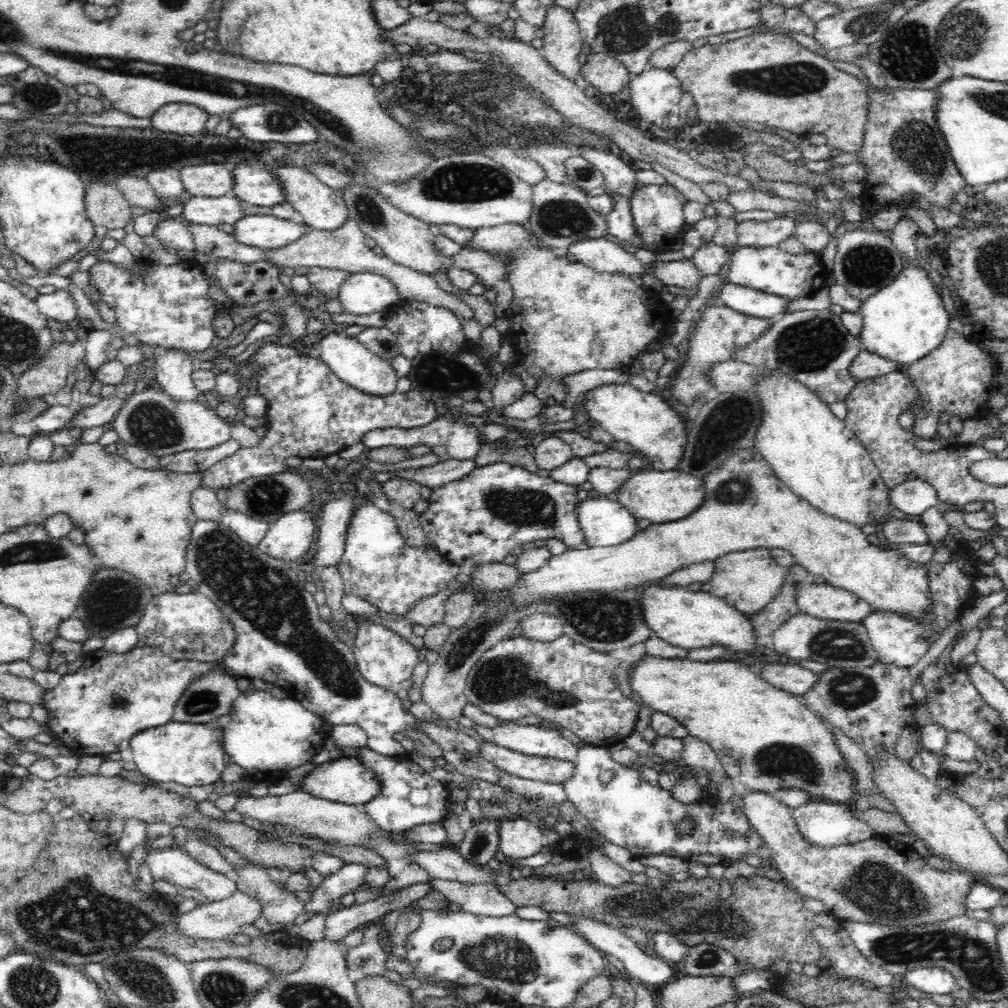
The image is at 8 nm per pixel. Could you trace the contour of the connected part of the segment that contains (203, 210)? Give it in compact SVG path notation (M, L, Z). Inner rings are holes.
M235 196L223 197L190 197L181 208L181 219L188 223L218 226L218 224L236 224L238 220L246 216L244 211L248 204L239 201Z

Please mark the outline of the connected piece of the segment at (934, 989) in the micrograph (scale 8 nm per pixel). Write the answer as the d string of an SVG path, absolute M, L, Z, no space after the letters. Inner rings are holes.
M916 968L906 972L906 988L922 994L950 995L957 986L956 978L948 970L935 968Z

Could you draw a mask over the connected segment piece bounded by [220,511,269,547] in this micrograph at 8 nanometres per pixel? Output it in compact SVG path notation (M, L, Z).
M224 512L220 521L223 526L232 530L240 540L244 540L252 547L258 547L269 530L268 523L250 518L246 514L242 514L242 512Z

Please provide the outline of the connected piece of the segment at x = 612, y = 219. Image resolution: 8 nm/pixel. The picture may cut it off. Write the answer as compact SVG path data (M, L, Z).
M606 189L608 195L612 195L614 199L614 208L607 216L608 232L615 238L628 240L632 246L636 248L644 248L644 250L652 250L652 247L644 247L642 239L638 237L638 229L634 225L634 217L630 211L630 201L619 194L614 194Z

